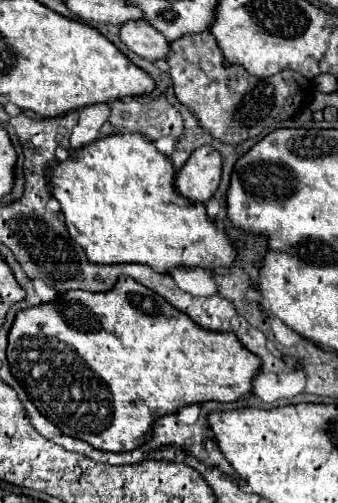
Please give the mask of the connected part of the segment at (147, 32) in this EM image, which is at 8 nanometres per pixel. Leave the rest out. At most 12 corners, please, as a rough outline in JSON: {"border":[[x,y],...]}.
{"border":[[151,24],[121,26],[121,40],[155,62],[169,56],[171,42]]}

